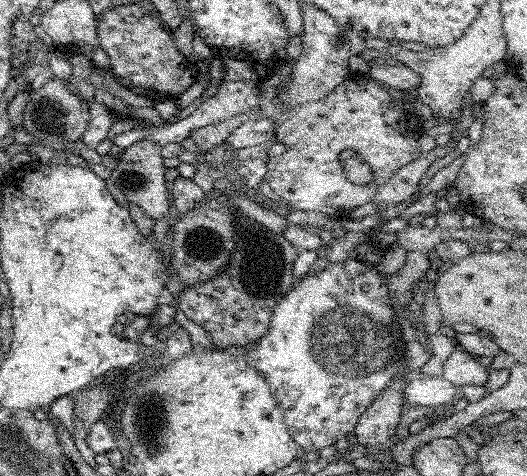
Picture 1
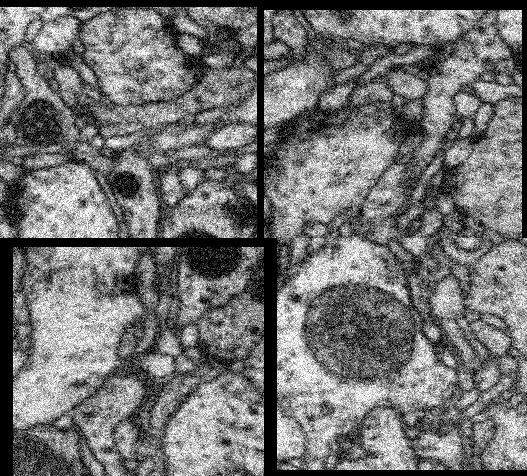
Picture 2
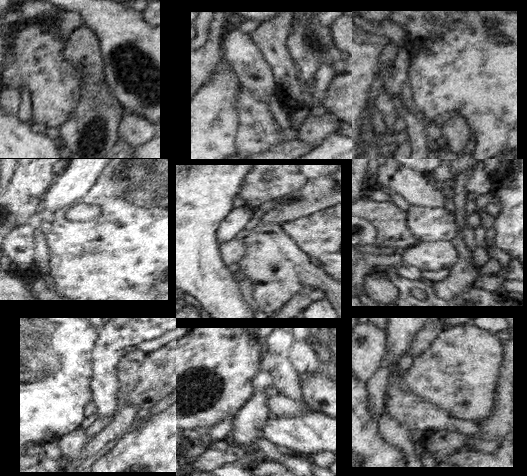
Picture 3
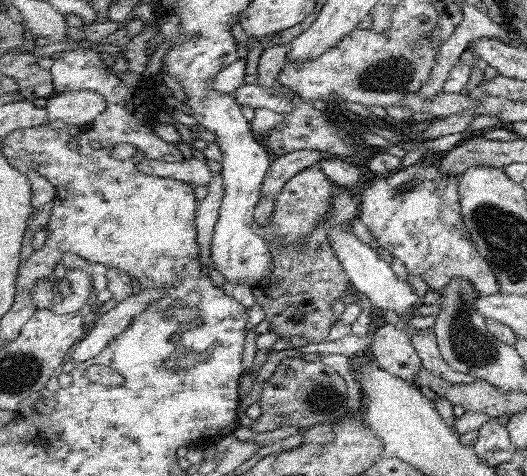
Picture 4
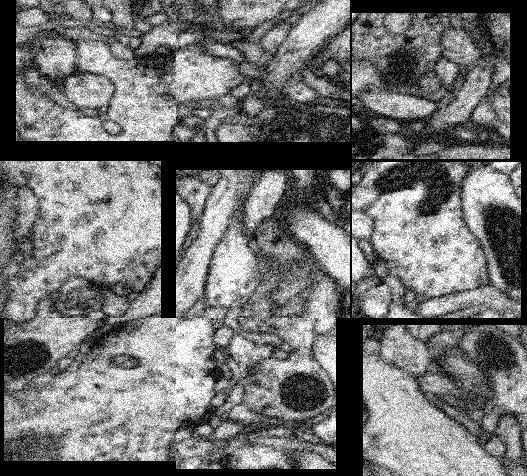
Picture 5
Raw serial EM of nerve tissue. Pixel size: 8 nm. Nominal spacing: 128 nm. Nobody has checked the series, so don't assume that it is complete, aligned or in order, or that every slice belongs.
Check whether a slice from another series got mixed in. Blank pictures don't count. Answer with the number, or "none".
none

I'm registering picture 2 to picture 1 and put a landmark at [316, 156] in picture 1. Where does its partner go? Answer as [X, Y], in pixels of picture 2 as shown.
[313, 162]

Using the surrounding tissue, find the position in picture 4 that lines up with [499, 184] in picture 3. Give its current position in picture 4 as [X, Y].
[148, 30]

